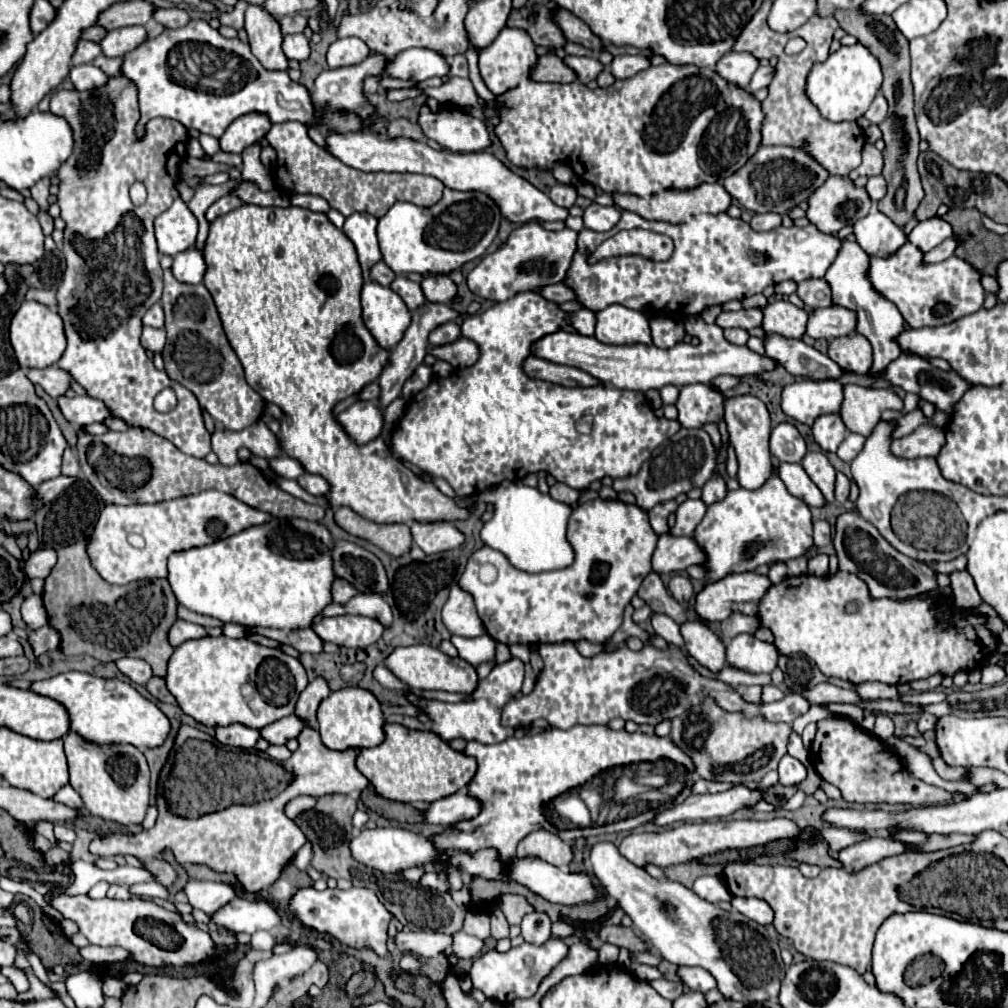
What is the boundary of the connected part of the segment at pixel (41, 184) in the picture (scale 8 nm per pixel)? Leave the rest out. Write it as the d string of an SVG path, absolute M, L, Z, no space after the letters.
M48 178L41 179L37 184L30 188L31 197L38 203L39 207L46 213L49 209L48 197L51 183Z

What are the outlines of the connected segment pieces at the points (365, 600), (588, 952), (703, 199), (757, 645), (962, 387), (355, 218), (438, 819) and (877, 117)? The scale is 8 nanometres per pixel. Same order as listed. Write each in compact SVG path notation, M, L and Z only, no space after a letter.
M355 595L353 599L349 599L349 603L327 605L319 615L313 617L311 625L319 623L323 617L335 617L335 615L345 615L345 613L377 619L383 627L391 627L391 621L393 621L391 607L387 605L387 601L381 595Z
M577 941L569 947L569 955L567 959L563 959L553 971L549 977L543 979L543 983L539 985L539 995L545 995L551 987L555 987L561 979L565 979L567 975L581 975L585 973L591 963L597 961L597 951L591 949L587 943L583 941Z
M703 183L703 185L689 189L689 191L669 189L669 191L661 191L659 195L653 195L649 199L633 197L633 195L613 195L613 199L615 199L617 207L633 211L633 213L641 215L643 219L667 221L667 223L685 223L695 215L695 211L705 211L705 213L713 213L713 215L725 213L731 207L731 201L733 201L733 197L725 191L725 187L721 183Z
M737 635L727 643L727 663L749 673L771 673L777 667L777 649L753 635Z
M899 355L895 361L891 361L887 367L885 367L885 371L881 373L881 379L885 379L885 381L889 381L891 385L895 385L895 387L901 387L903 391L907 391L907 393L915 393L915 395L919 395L921 399L925 399L925 401L929 401L929 403L933 403L935 405L935 409L937 411L941 411L941 413L945 413L949 419L953 417L953 413L955 413L955 405L961 401L961 397L969 391L969 387L973 387L969 381L965 381L957 371L939 371L939 369L935 369L931 363L927 363L925 359L921 359L921 357L917 357L917 355Z
M353 213L345 219L343 233L351 239L357 249L359 263L361 263L363 281L369 281L369 267L381 261L381 251L377 243L377 219L365 213Z
M465 789L437 799L425 807L421 807L423 819L425 823L435 823L435 825L453 825L461 819L473 819L473 815L477 815L477 811L481 809L481 805L477 803L477 799L469 797Z
M879 93L879 95L873 99L871 107L867 109L865 119L869 119L871 123L881 123L885 117L887 117L887 101L885 101L885 97Z

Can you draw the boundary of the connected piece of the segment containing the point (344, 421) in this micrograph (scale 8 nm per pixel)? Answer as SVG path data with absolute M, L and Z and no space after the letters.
M355 401L351 407L337 415L337 421L357 445L373 441L381 435L383 429L381 411L377 411L377 405L369 401Z

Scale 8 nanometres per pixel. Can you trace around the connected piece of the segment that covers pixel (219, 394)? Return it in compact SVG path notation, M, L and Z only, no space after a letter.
M165 271L165 289L161 297L165 311L167 345L163 349L165 373L195 393L203 411L207 411L217 425L223 423L229 431L241 431L255 423L265 409L263 397L249 387L243 375L243 367L231 349L217 307L203 283L185 285L173 279L171 271Z

